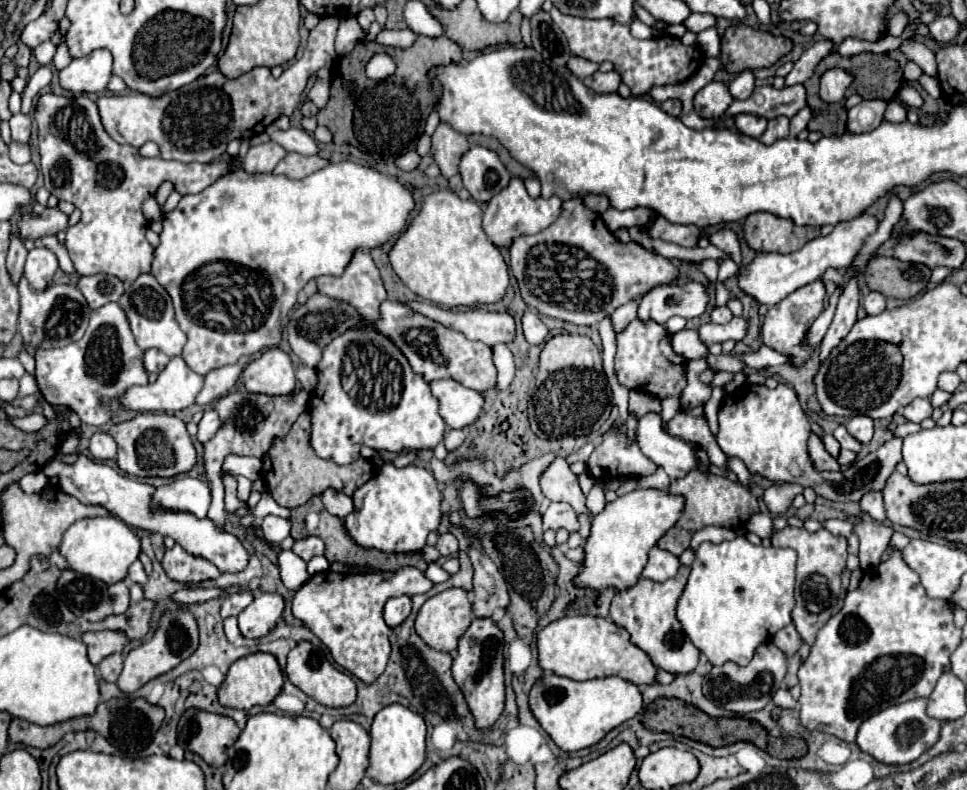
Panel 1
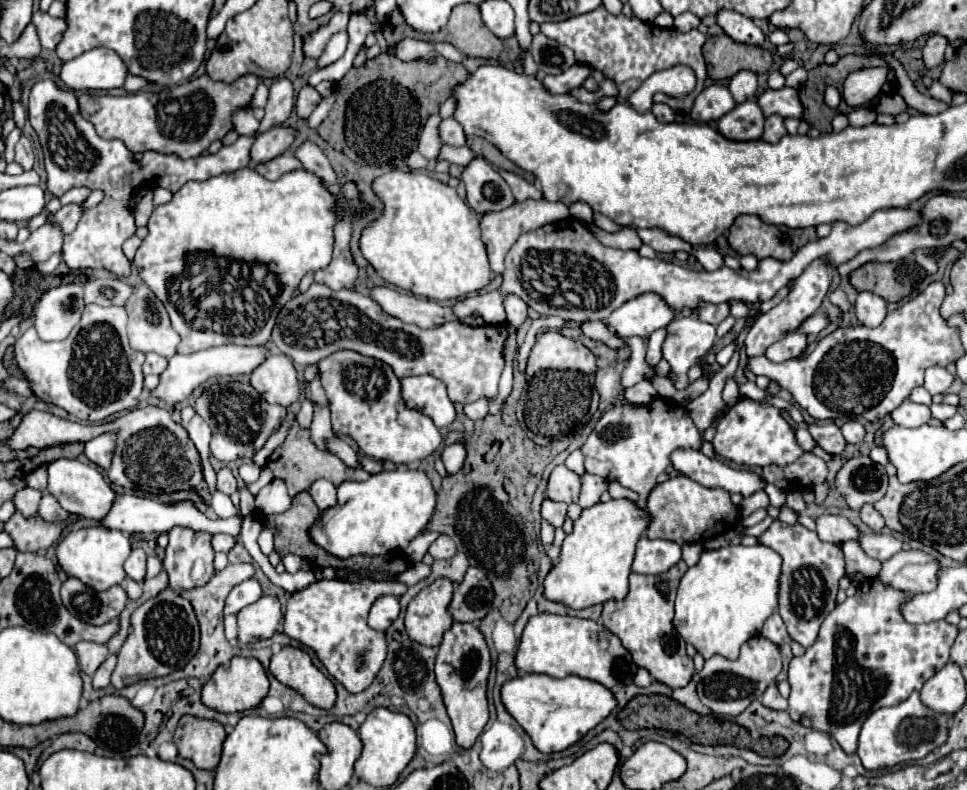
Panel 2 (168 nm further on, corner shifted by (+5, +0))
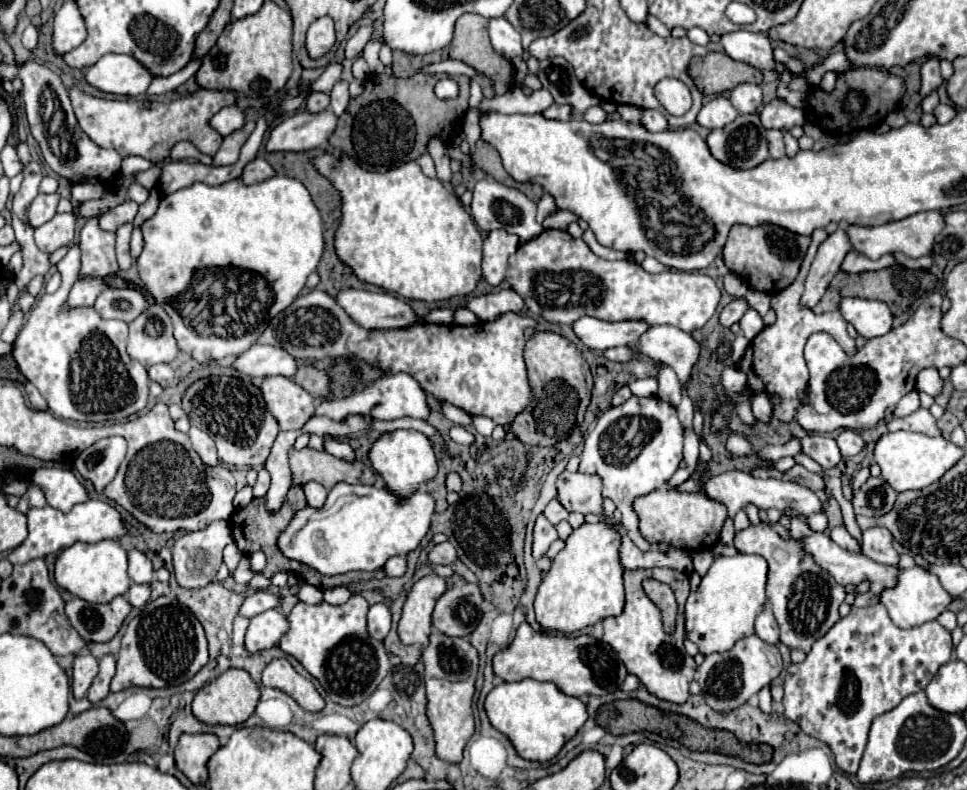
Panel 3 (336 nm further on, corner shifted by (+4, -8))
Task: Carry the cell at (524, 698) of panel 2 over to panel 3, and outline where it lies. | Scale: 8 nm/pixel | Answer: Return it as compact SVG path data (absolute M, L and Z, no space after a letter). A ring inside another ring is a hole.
M537 680L503 682L497 684L483 702L489 724L505 734L513 744L515 752L525 760L549 762L561 750L561 746L577 734L587 720L587 706L573 696L559 692L553 684Z

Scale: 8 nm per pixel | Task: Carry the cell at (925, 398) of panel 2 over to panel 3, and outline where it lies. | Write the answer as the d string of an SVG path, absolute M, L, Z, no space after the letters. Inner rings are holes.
M911 390L909 394L905 394L905 396L899 400L899 404L895 406L895 410L885 416L885 420L889 422L889 420L897 420L897 418L903 418L903 416L909 416L909 414L915 412L919 406L921 406L921 404L919 404L917 390Z

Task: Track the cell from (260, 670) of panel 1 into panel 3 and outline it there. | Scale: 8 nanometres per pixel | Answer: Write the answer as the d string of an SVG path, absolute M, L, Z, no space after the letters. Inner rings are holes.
M227 670L223 672L223 676L215 678L211 684L207 684L207 688L201 688L195 698L193 698L193 716L205 724L229 724L229 726L237 726L243 724L255 710L257 702L259 702L259 688L257 684L251 680L251 676L245 670Z

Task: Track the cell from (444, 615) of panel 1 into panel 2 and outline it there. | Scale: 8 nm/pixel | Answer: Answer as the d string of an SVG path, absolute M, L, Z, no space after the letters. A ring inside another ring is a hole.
M440 578L428 588L424 588L406 608L404 624L410 640L424 646L440 646L442 636L454 618L450 616L450 600L454 594L454 586L450 580Z

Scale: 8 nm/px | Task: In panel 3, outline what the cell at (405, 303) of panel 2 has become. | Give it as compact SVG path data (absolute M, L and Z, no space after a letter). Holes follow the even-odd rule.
M339 290L335 300L351 316L351 320L355 320L355 324L367 330L403 328L413 324L417 318L409 304L387 292Z

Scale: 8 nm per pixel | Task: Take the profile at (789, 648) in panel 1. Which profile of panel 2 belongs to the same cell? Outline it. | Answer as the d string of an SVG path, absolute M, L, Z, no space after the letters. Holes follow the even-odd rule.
M774 612L768 620L766 620L766 624L762 626L762 630L760 630L760 634L764 636L764 638L768 638L770 642L774 642L774 644L782 644L786 638L788 638L788 632L786 632L786 626L784 626L784 622L782 622L782 618L778 616L778 612Z

